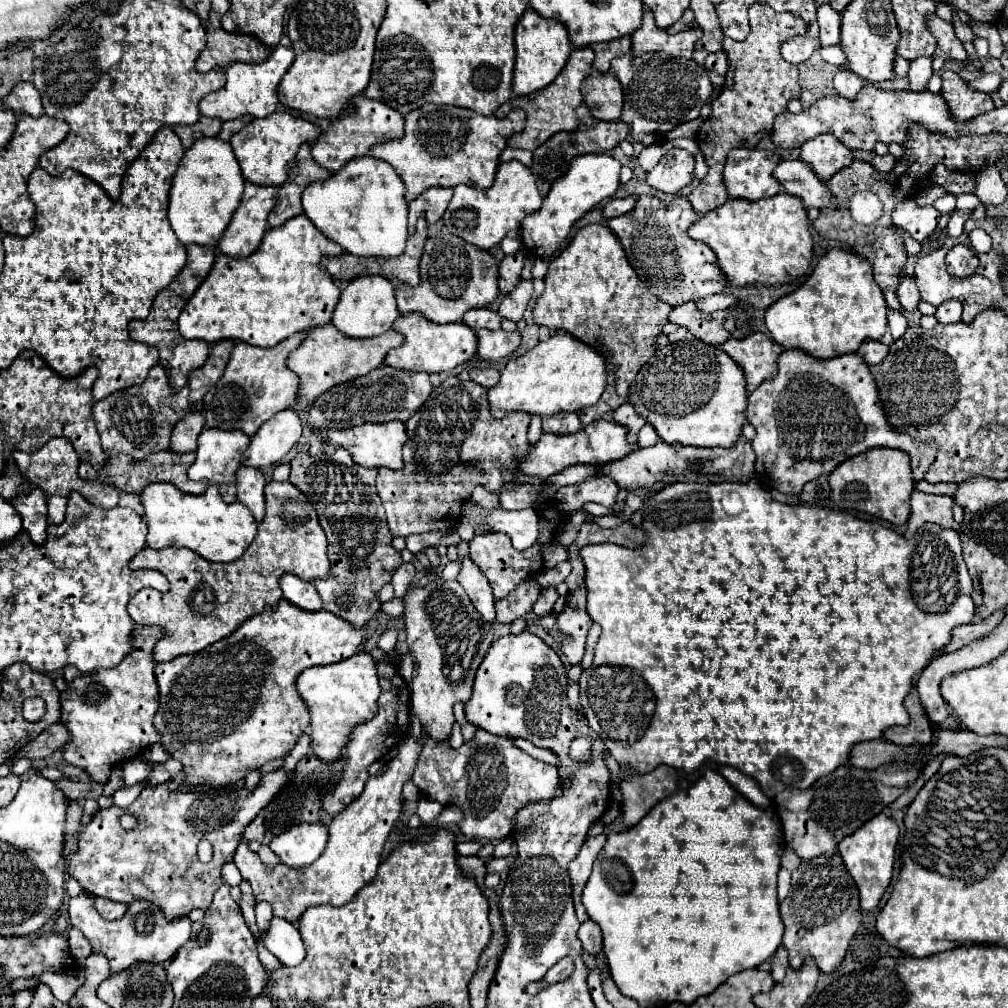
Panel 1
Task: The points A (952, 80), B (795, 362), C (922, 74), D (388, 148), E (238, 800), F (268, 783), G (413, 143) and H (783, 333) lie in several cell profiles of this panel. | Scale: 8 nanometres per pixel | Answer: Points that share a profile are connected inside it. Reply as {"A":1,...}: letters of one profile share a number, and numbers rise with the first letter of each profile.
{"A":1,"B":2,"C":3,"D":4,"E":5,"F":5,"G":4,"H":6}

